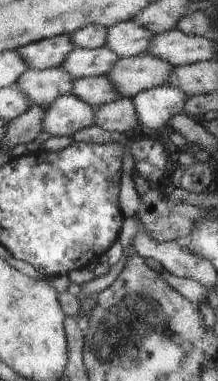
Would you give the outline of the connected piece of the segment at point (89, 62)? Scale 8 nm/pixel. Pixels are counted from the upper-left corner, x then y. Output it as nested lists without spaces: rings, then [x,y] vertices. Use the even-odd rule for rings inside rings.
[[[106,46],[103,48],[76,48],[64,63],[66,71],[76,78],[110,75],[120,63],[120,55]]]

